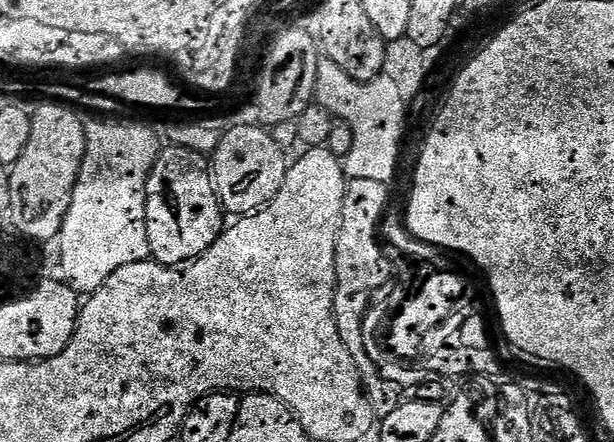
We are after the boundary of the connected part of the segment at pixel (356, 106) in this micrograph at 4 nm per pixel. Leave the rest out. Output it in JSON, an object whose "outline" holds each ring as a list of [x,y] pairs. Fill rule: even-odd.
{"outline":[[[322,58],[318,61],[318,81],[314,94],[317,103],[321,104],[331,117],[352,126],[352,150],[344,158],[347,181],[367,180],[389,185],[394,171],[398,168],[398,147],[402,144],[402,131],[406,128],[408,110],[408,104],[400,98],[395,83],[384,75],[377,76],[375,80],[360,82],[344,74],[340,66]]]}

